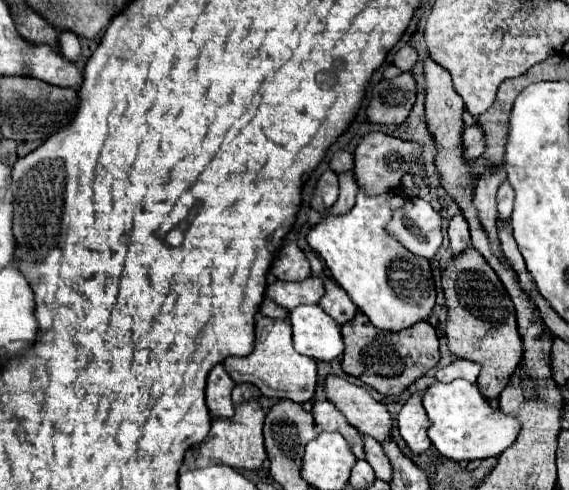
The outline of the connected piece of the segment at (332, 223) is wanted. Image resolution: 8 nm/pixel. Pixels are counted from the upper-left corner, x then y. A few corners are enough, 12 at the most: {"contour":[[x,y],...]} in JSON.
{"contour":[[405,199],[327,209],[305,237],[375,327],[435,305],[429,261],[387,231]]}

